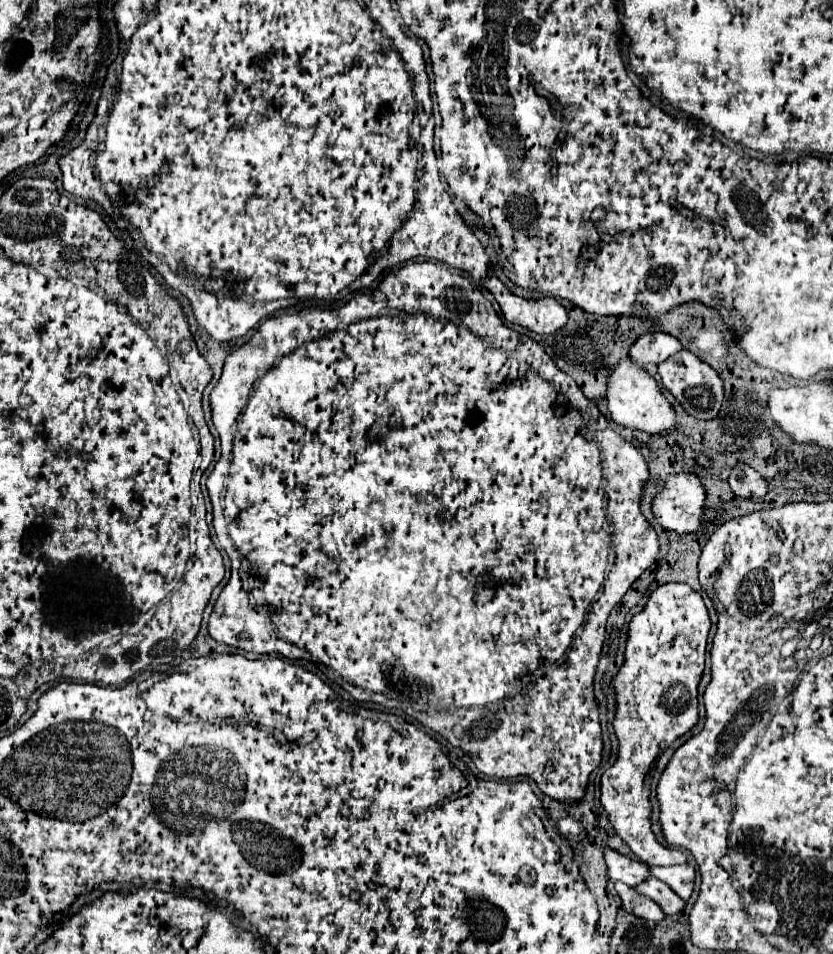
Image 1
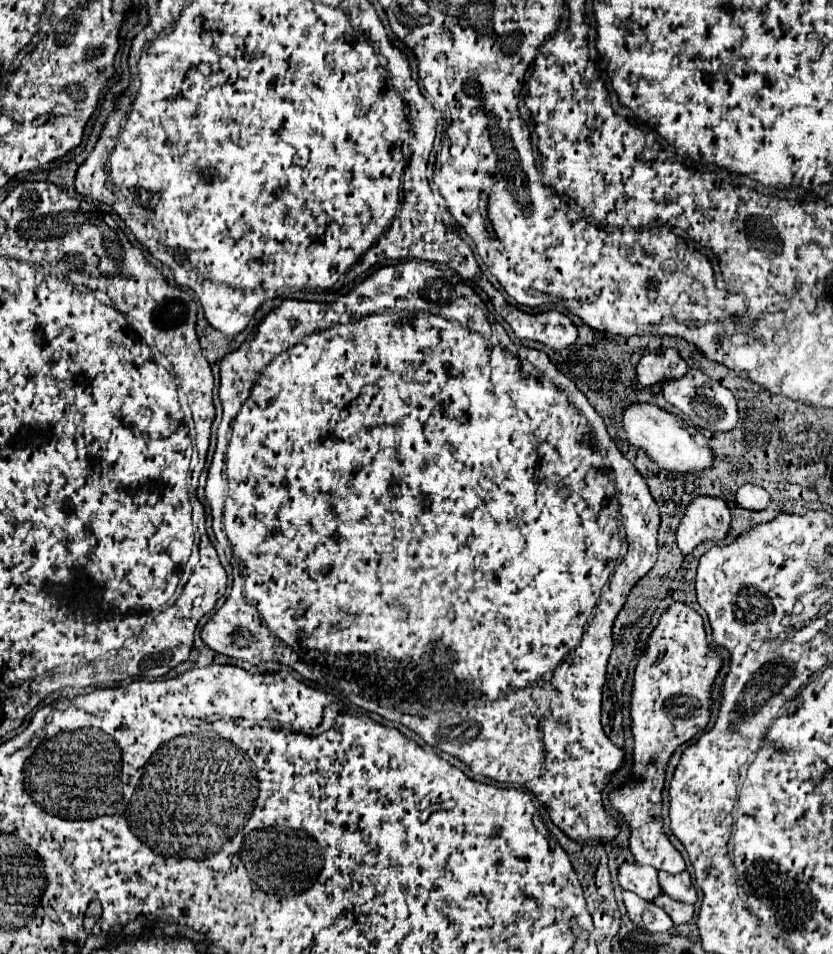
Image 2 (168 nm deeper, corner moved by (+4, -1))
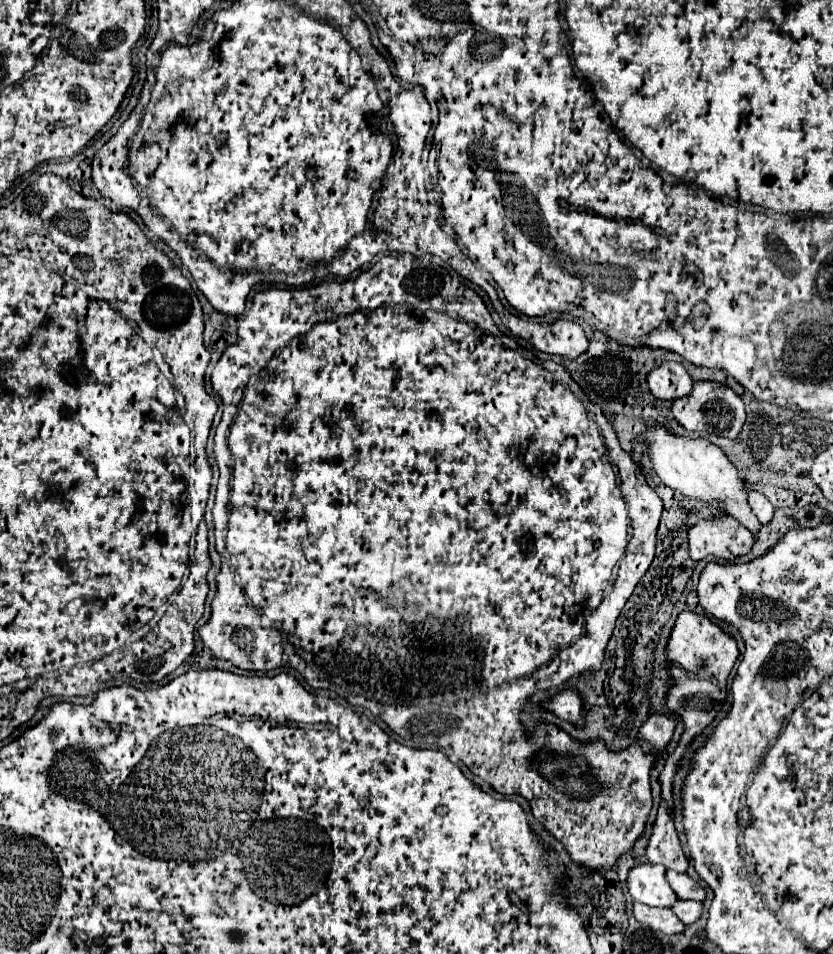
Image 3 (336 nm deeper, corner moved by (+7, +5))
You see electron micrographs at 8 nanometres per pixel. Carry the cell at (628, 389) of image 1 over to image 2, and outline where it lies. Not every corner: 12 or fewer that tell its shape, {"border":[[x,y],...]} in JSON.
{"border":[[654,404],[622,420],[628,442],[674,476],[702,474],[716,456],[698,428]]}

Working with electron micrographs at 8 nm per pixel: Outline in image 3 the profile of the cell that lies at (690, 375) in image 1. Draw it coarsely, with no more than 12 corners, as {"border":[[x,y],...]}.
{"border":[[693,382],[671,412],[689,432],[735,438],[743,400],[725,384]]}

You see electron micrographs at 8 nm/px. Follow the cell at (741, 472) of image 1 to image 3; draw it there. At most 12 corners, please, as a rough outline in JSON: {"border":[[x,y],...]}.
{"border":[[757,490],[747,492],[753,514],[767,524],[775,508]]}

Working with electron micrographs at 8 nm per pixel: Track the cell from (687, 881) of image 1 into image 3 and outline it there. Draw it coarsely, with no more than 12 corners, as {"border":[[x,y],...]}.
{"border":[[665,872],[683,900],[705,900],[705,890],[687,874]]}

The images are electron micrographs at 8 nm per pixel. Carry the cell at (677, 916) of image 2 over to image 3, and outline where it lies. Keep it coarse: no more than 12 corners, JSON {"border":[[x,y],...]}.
{"border":[[675,900],[671,910],[683,924],[691,924],[701,914],[701,902]]}

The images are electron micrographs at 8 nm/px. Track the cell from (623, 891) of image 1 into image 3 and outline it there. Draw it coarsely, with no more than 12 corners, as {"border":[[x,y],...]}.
{"border":[[633,904],[639,922],[665,934],[683,932],[685,924],[671,908]]}

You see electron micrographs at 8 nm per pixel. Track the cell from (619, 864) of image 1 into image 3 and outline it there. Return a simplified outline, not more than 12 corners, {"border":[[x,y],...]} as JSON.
{"border":[[639,864],[627,876],[633,900],[669,906],[677,896],[665,866]]}

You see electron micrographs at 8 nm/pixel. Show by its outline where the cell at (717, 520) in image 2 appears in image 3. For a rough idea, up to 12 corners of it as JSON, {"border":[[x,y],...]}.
{"border":[[733,516],[693,524],[693,560],[749,554],[753,534]]}

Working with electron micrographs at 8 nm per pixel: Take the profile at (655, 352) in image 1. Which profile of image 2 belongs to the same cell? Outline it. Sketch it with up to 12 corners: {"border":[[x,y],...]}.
{"border":[[676,350],[642,356],[640,384],[682,378],[688,366]]}

